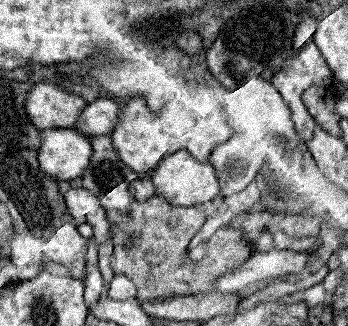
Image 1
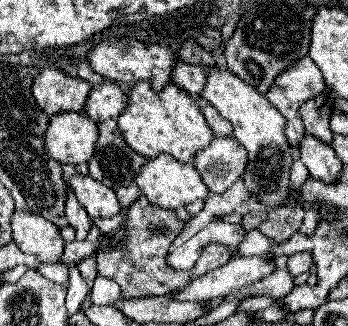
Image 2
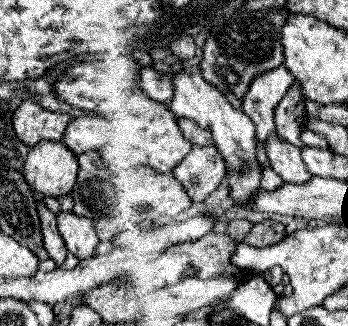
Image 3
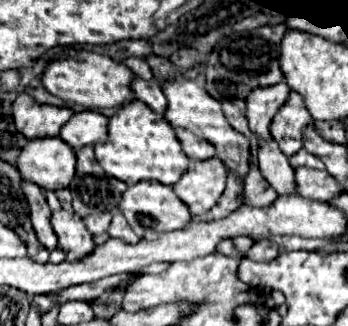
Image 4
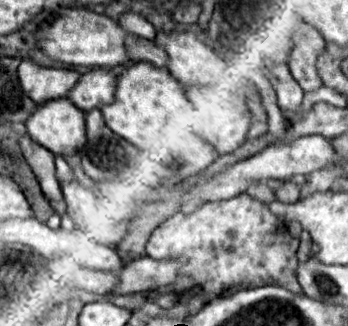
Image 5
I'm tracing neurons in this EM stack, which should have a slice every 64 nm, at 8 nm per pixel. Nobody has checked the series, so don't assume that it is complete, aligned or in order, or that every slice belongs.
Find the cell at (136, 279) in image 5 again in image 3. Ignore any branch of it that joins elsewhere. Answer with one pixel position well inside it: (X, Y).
(169, 302)

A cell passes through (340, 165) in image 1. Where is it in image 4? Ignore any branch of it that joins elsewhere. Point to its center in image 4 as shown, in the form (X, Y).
(275, 167)

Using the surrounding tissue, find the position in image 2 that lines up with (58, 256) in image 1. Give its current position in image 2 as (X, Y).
(39, 259)

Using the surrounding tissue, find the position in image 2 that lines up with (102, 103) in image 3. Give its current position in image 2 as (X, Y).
(121, 73)

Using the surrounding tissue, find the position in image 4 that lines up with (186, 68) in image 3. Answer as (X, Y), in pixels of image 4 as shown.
(187, 84)

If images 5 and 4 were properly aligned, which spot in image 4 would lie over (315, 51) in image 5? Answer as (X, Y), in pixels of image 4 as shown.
(296, 112)

